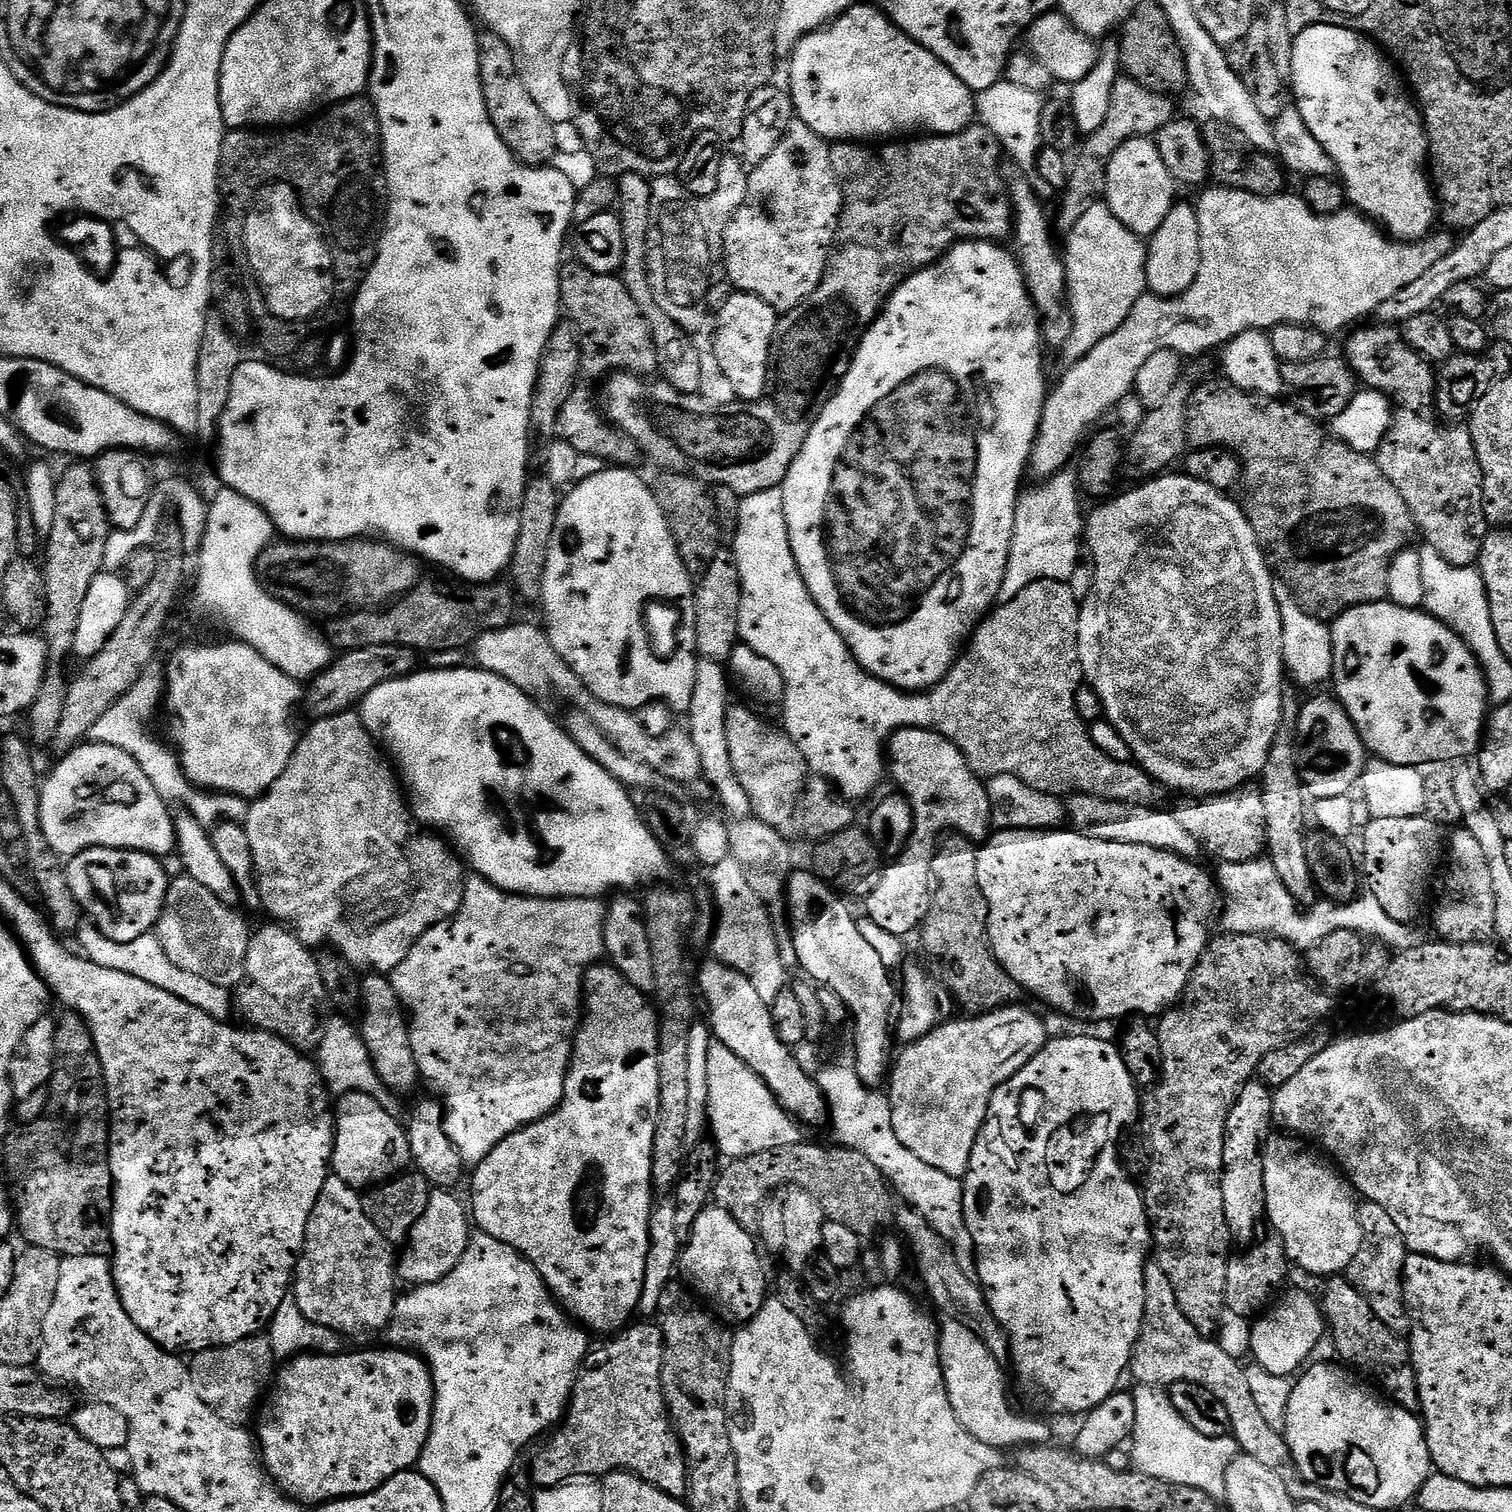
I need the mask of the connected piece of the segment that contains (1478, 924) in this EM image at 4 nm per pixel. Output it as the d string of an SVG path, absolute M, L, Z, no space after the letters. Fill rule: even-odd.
M1465 828L1455 829L1454 836L1448 840L1451 856L1455 858L1452 870L1455 878L1446 886L1446 899L1436 910L1434 924L1436 934L1449 943L1472 944L1487 941L1493 934L1496 918L1496 898L1492 888L1492 877L1483 852L1474 836Z

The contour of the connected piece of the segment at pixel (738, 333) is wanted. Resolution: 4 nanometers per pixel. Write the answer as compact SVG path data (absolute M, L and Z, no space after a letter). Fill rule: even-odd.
M733 291L731 295L728 301L725 299L719 305L715 323L718 366L722 366L722 374L730 378L737 401L760 402L770 388L768 359L778 314L766 302L762 302L762 298L748 292Z

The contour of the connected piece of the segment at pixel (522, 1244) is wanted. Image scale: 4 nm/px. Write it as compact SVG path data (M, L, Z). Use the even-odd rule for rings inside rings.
M608 962L597 963L585 972L582 1008L586 1015L577 1031L576 1042L572 1046L572 1065L568 1068L562 1102L546 1118L533 1124L527 1124L522 1130L518 1130L507 1136L502 1142L498 1142L498 1146L494 1146L494 1150L490 1150L487 1158L481 1164L475 1165L473 1172L476 1173L472 1176L470 1216L479 1231L490 1234L490 1238L498 1238L498 1242L506 1242L506 1246L514 1246L514 1250L518 1250L520 1256L525 1256L535 1266L549 1292L573 1321L579 1322L585 1329L591 1330L593 1333L596 1331L615 1334L637 1315L646 1274L648 1223L654 1207L652 1151L654 1150L654 1130L658 1126L658 1106L660 1105L660 1095L658 1094L660 1021L657 1009L650 1003L649 997L645 993L639 992L617 968L612 967Z

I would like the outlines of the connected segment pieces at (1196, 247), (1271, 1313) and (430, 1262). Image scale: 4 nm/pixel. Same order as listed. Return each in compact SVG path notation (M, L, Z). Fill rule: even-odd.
M1173 203L1170 214L1166 214L1166 222L1158 226L1158 230L1147 241L1146 278L1147 291L1153 296L1171 298L1180 296L1198 278L1200 265L1200 231L1198 230L1198 214L1190 203Z
M1292 1292L1289 1296L1283 1296L1255 1321L1257 1324L1251 1325L1250 1356L1251 1359L1256 1359L1253 1361L1259 1367L1270 1370L1270 1374L1291 1377L1292 1372L1299 1373L1309 1363L1308 1355L1319 1346L1323 1336L1325 1339L1326 1321L1317 1297L1315 1300L1304 1292Z
M448 1190L433 1191L430 1206L426 1206L426 1214L418 1218L414 1230L403 1245L404 1256L402 1252L398 1260L398 1276L403 1283L405 1280L408 1286L433 1284L446 1278L446 1274L450 1274L450 1270L458 1266L462 1254L466 1254L470 1216L465 1205L464 1208L460 1205L459 1198L452 1195L456 1194Z

